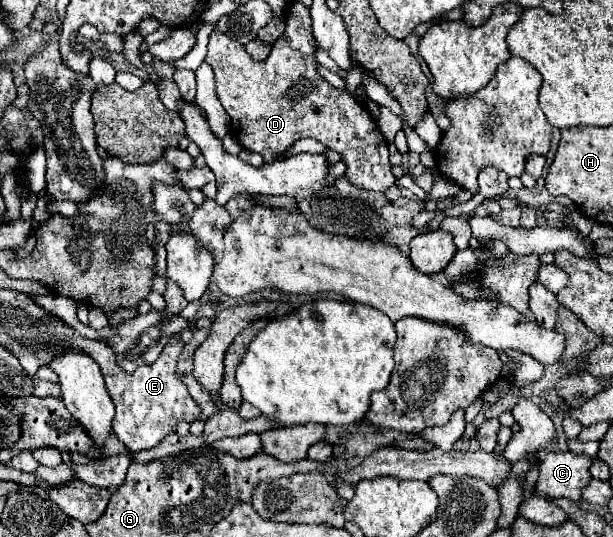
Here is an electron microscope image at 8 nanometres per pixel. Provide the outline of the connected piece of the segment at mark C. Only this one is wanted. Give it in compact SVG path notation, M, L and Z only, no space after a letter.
M570 450L548 452L548 456L540 462L540 476L536 482L538 492L548 498L568 498L578 502L580 490L592 478L592 460L594 458L586 454L574 454Z

